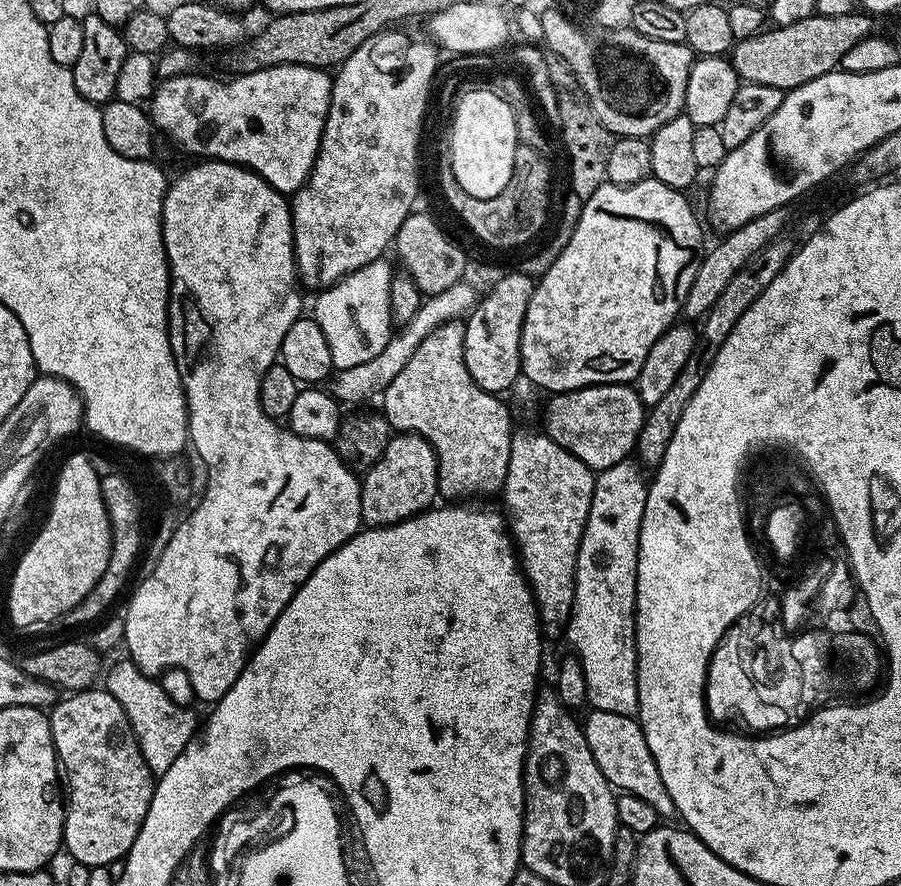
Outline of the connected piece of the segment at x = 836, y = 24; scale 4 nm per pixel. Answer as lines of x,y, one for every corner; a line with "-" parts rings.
860,10
837,17
812,13
789,26
777,25
762,30
757,36
737,41
733,45
730,59
741,81
776,86
789,92
822,74
835,71
843,63
848,50
877,31
875,20
873,15

